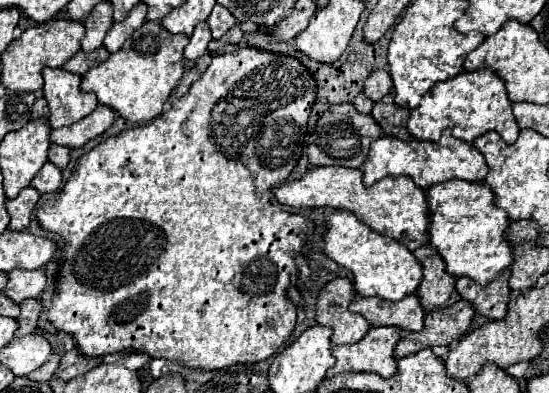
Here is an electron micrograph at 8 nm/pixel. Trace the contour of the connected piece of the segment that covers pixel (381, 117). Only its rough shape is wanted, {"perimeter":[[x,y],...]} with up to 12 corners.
{"perimeter":[[394,94],[374,104],[372,116],[384,134],[412,140],[410,110],[394,104]]}

